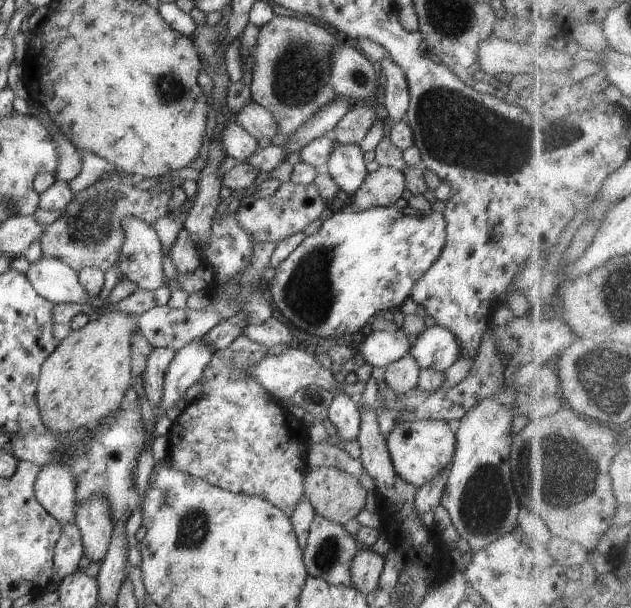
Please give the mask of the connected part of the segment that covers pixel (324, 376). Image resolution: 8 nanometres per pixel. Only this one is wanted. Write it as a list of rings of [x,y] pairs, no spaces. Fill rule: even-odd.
[[[294,347],[287,348],[277,355],[263,358],[260,362],[248,366],[248,372],[273,396],[285,405],[290,406],[293,394],[297,389],[307,385],[317,385],[321,389],[330,391],[334,397],[345,394],[341,386],[341,376],[334,376],[329,368],[321,366],[315,354]]]

